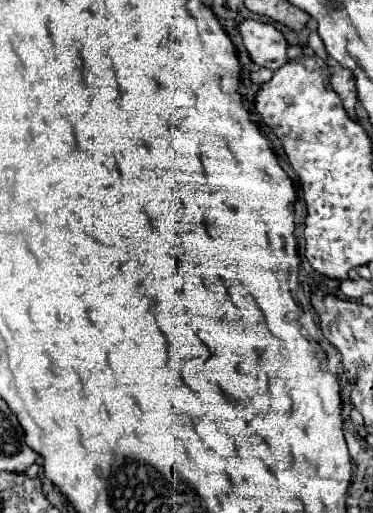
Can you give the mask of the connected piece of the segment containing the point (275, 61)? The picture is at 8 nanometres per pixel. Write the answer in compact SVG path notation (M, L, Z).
M241 20L239 32L243 36L243 44L251 56L251 60L263 68L279 70L287 58L287 40L281 30L273 24L257 22L257 20Z

